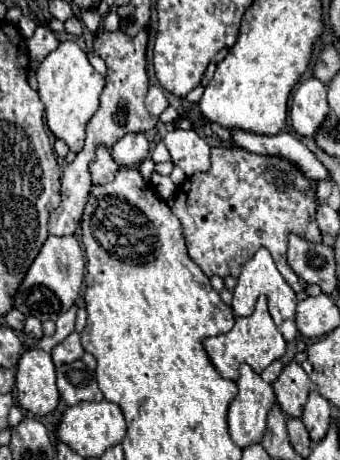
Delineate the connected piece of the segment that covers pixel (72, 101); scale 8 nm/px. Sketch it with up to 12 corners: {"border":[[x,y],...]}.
{"border":[[75,41],[35,69],[47,127],[71,151],[99,109],[103,77]]}

